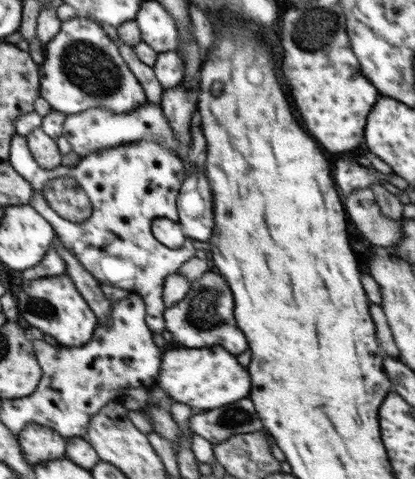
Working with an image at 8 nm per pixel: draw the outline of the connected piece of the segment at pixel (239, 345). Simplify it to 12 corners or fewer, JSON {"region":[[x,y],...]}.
{"region":[[208,271],[164,310],[173,339],[190,349],[248,349],[224,277]]}

